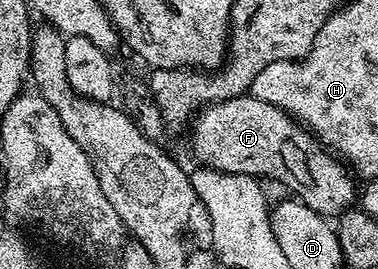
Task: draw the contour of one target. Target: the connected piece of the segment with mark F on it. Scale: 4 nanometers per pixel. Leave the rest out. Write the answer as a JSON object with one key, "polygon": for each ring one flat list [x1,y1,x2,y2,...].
{"polygon":[[250,95,218,101,215,105,200,109,190,129,191,149,195,152,200,166,216,169,222,173,240,173,256,179,280,177,295,192,292,194,298,200,328,219,338,218,356,204,356,178,349,172,348,166,338,156,328,152,300,122,278,109,273,103,267,103]]}

